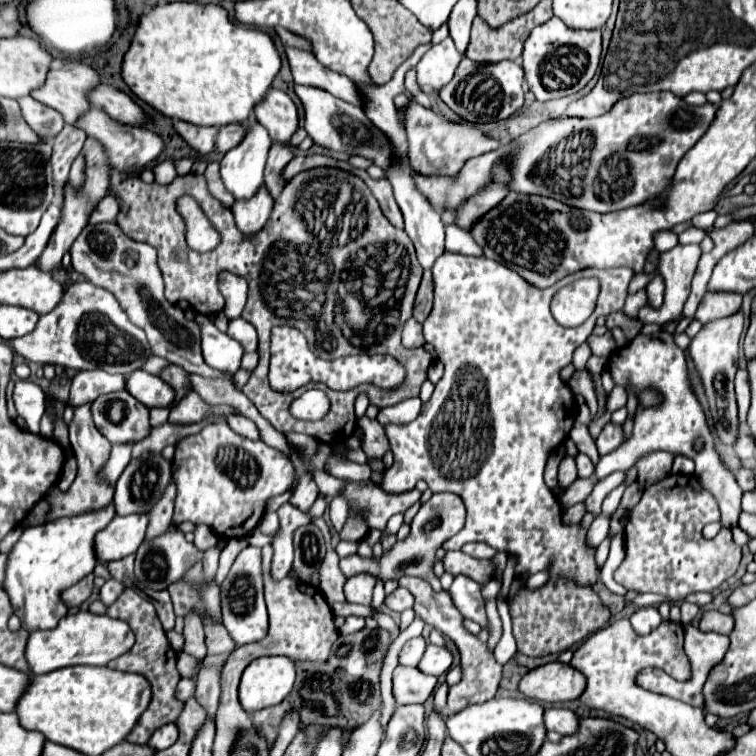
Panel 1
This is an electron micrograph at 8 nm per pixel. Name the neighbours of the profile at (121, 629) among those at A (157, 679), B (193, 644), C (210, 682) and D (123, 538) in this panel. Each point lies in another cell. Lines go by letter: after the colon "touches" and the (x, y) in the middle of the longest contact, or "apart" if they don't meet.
A: touches (130, 629)
B: apart
C: apart
D: apart

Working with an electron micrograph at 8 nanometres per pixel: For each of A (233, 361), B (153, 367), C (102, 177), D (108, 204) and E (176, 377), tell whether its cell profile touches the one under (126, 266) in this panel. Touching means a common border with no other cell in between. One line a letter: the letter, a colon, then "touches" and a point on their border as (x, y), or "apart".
A: touches (202, 352)
B: touches (161, 357)
C: touches (78, 236)
D: touches (102, 221)
E: touches (179, 365)

